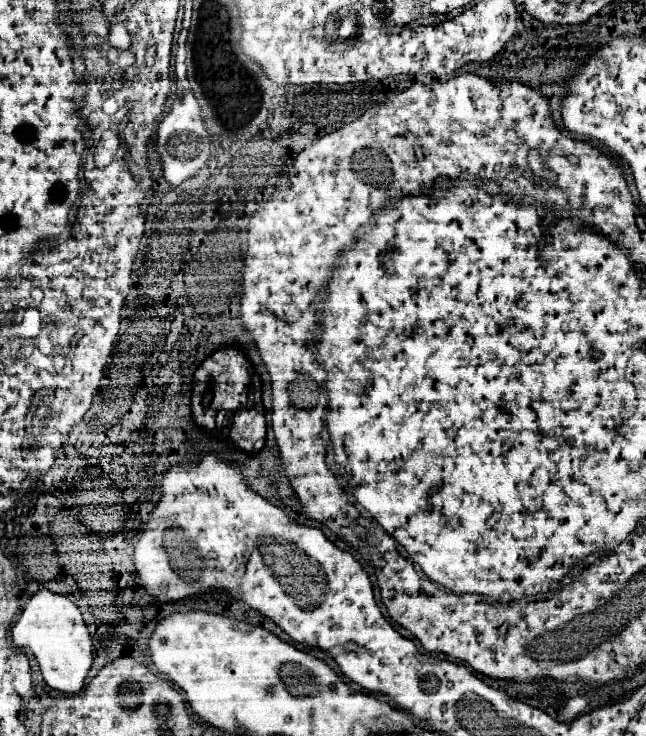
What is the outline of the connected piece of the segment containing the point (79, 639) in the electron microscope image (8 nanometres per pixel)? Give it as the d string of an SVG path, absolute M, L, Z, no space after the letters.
M42 589L34 593L12 627L12 641L18 649L34 653L44 681L64 693L80 693L92 665L92 637L82 621L80 609L60 593Z

